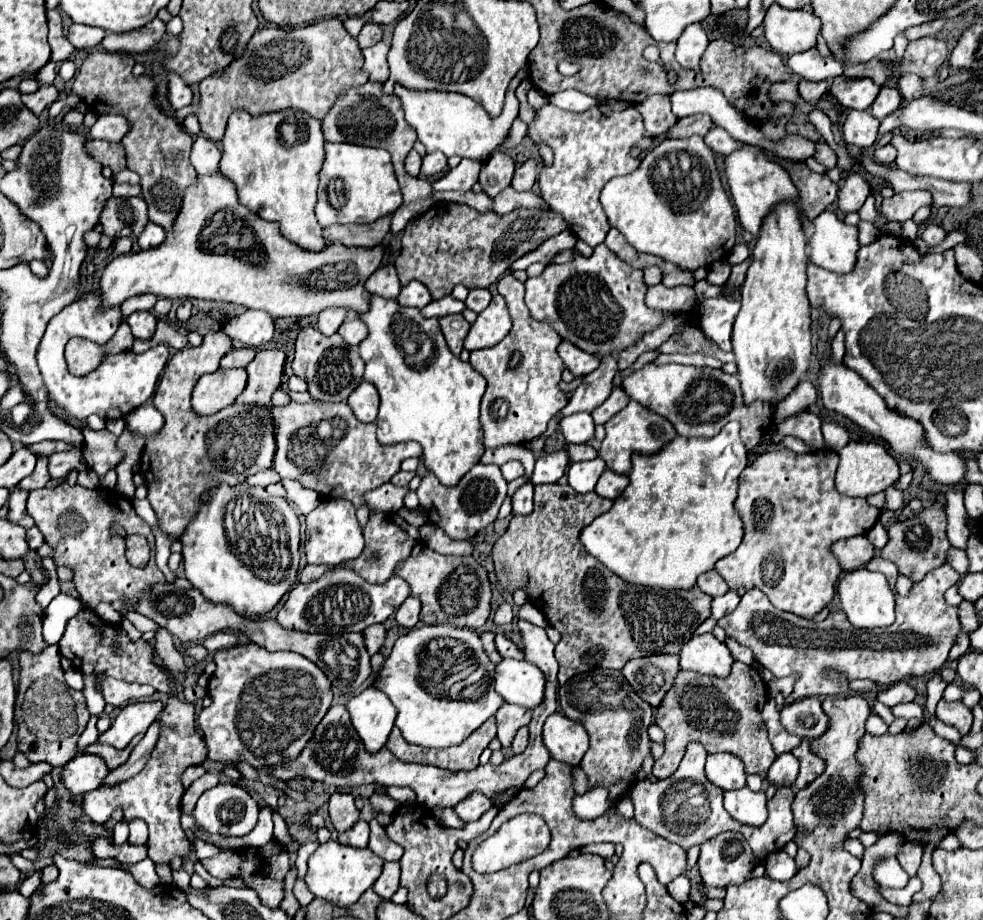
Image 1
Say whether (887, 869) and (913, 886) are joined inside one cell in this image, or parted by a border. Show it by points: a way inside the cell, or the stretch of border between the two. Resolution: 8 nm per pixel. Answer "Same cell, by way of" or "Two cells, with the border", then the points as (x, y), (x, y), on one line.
Two cells, with the border (877, 885), (886, 888), (900, 889), (904, 888), (904, 886), (908, 884), (909, 879), (911, 877)

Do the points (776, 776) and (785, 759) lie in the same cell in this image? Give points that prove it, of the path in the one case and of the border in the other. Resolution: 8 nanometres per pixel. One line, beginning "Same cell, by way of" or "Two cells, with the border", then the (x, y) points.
Same cell, by way of (784, 769)

